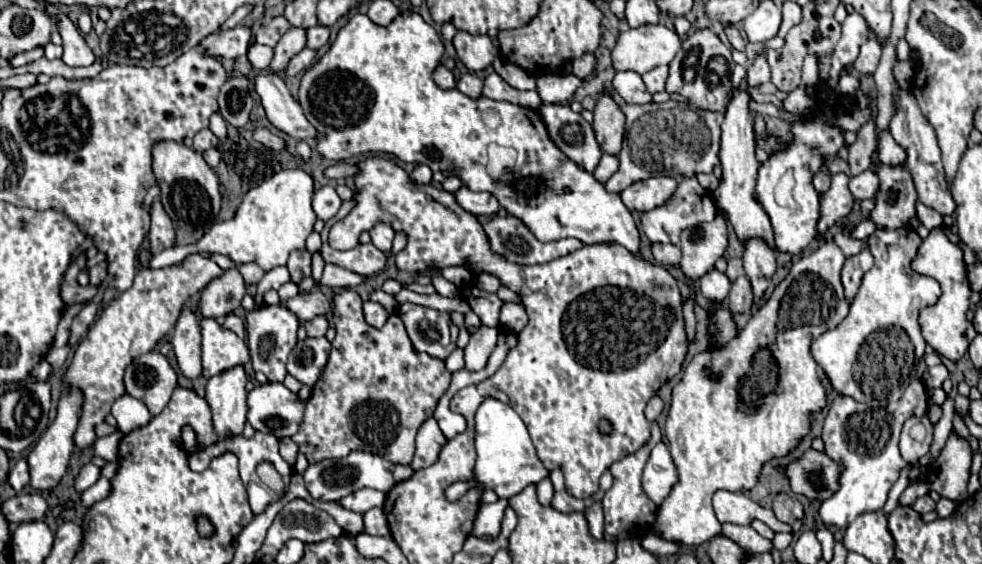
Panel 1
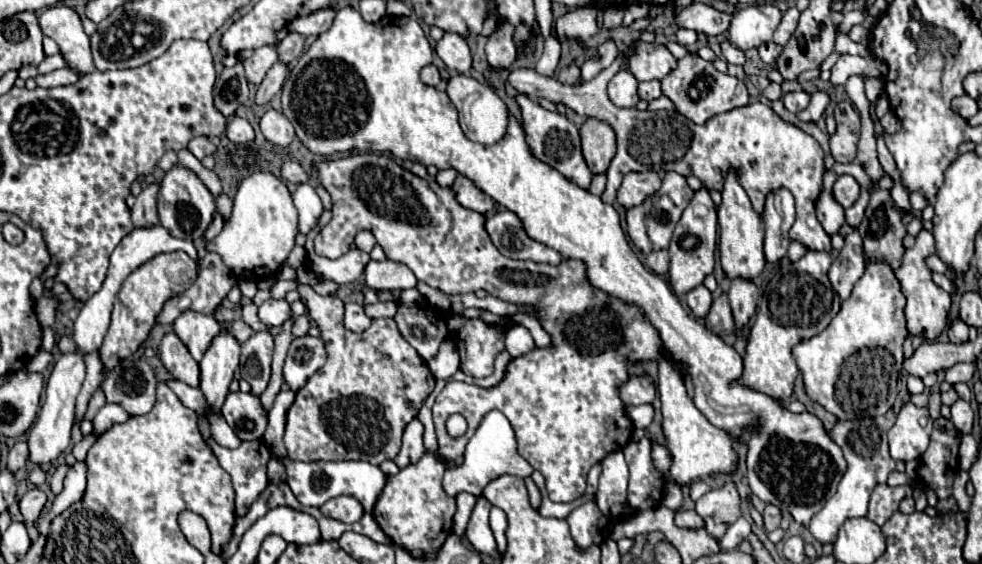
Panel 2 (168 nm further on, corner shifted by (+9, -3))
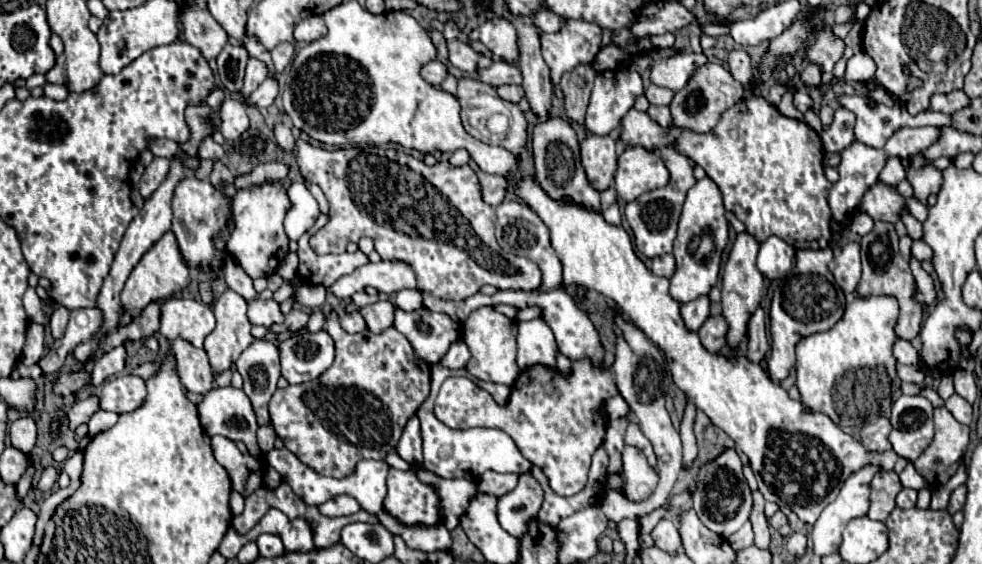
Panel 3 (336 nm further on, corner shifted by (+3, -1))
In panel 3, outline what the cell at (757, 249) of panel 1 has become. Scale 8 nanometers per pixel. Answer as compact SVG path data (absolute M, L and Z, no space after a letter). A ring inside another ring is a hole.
M759 307L751 321L749 321L749 331L747 331L747 359L751 363L761 363L763 357L769 351L769 341L767 341L767 333L765 333L765 313Z

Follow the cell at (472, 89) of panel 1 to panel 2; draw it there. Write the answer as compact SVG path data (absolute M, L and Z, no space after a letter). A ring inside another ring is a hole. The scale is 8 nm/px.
M455 75L449 79L447 85L447 95L451 99L451 103L457 107L459 111L459 119L461 119L461 127L465 131L465 135L477 143L495 143L497 139L501 139L501 135L505 135L505 127L507 127L507 105L501 101L499 95L495 95L489 85L479 83L473 77L467 75Z

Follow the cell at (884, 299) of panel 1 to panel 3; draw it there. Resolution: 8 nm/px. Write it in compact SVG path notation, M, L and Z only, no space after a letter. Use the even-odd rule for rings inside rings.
M855 297L855 301L851 305L847 305L843 317L829 331L803 337L803 341L799 341L799 345L797 345L797 383L795 383L799 393L801 393L803 409L809 411L809 413L823 413L823 415L827 415L839 427L861 427L861 425L865 425L865 421L877 419L881 415L881 411L883 411L881 409L883 401L891 399L893 391L897 391L897 387L899 387L899 377L895 373L895 359L891 355L891 347L897 341L897 337L895 337L895 321L897 321L897 317L899 317L899 303L893 297L867 297L867 299Z

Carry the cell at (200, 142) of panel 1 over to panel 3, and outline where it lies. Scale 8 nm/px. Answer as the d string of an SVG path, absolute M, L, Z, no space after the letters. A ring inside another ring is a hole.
M207 137L207 139L203 139L203 143L201 143L201 147L199 147L199 157L201 157L201 159L217 161L217 159L223 157L223 147L217 145L211 137Z

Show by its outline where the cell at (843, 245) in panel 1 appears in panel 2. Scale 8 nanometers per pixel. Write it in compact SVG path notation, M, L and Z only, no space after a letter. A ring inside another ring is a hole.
M619 55L611 67L603 69L595 79L587 81L587 83L577 83L577 85L563 85L559 83L557 79L553 77L545 77L545 75L539 75L535 69L511 69L509 73L509 83L523 95L531 97L531 99L539 99L539 97L545 97L553 103L563 103L565 107L577 111L579 115L583 117L597 117L597 119L605 119L615 135L617 135L617 155L613 157L609 169L607 169L607 187L601 195L601 199L605 203L613 203L615 201L615 193L621 185L621 179L623 175L635 171L635 173L641 173L641 171L655 171L659 173L659 177L663 177L665 173L669 171L675 171L683 177L689 177L689 175L695 175L703 181L703 185L707 189L717 189L721 191L721 183L725 179L725 171L729 167L737 167L737 173L741 175L741 185L745 187L753 207L757 213L763 213L763 203L765 203L765 195L773 189L789 189L795 197L795 207L797 207L797 221L795 225L791 227L791 239L795 241L801 241L805 247L809 249L817 249L817 251L829 251L833 253L833 247L831 247L831 237L825 233L825 229L821 227L821 223L817 221L815 217L815 201L817 197L821 195L821 177L823 177L823 171L825 171L825 165L823 165L823 149L821 145L807 133L803 133L801 129L797 129L795 125L789 125L785 123L783 119L779 119L771 107L763 105L763 103L749 103L745 107L737 107L729 113L721 113L721 115L715 115L713 119L709 119L707 123L703 125L695 125L691 123L689 119L685 119L681 113L677 111L639 111L639 109L621 109L617 105L613 105L613 101L607 97L607 79L609 75L615 75L619 71L623 63L623 57Z

